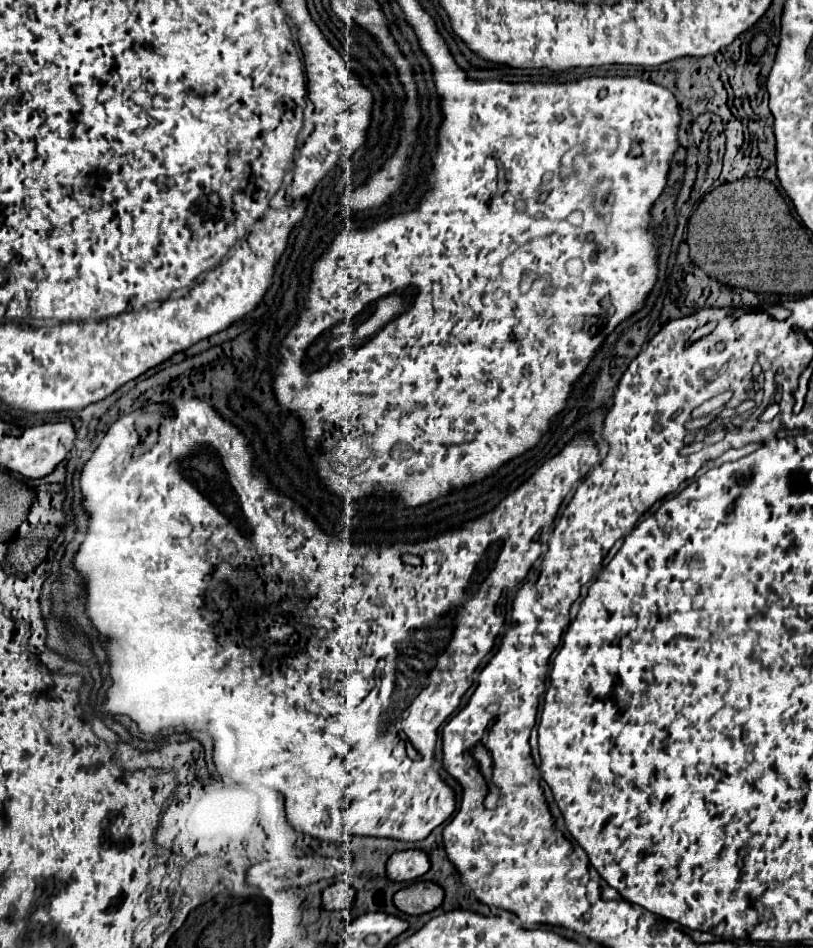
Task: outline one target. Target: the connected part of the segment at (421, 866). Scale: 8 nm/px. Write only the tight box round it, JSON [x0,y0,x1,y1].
[387,849,431,883]

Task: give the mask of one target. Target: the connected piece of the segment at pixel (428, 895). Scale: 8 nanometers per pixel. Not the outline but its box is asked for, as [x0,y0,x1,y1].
[393,881,443,915]

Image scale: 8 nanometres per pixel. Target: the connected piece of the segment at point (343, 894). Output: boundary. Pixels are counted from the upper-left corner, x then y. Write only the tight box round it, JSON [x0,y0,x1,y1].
[321,881,355,911]

